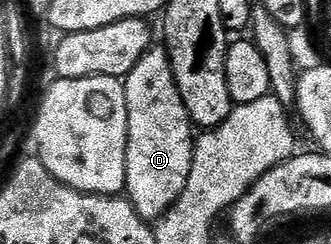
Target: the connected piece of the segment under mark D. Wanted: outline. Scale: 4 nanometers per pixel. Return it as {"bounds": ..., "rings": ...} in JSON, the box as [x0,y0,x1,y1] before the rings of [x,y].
{"bounds":[123,45,194,221],"rings":[[[153,45],[123,80],[128,110],[126,195],[144,219],[159,221],[186,189],[192,164],[194,124],[178,93],[167,50]]]}

